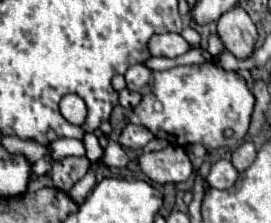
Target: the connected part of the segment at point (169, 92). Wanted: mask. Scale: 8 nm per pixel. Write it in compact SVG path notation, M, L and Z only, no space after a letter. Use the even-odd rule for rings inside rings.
M215 62L207 65L183 65L183 67L173 67L167 71L155 71L153 81L149 87L149 94L143 95L140 103L132 109L129 114L129 122L135 125L147 127L155 137L169 141L171 145L187 147L193 143L201 143L207 151L213 149L231 149L243 141L249 129L251 113L253 113L253 95L247 89L247 83L233 71L223 71ZM225 129L231 129L231 137L225 135Z

